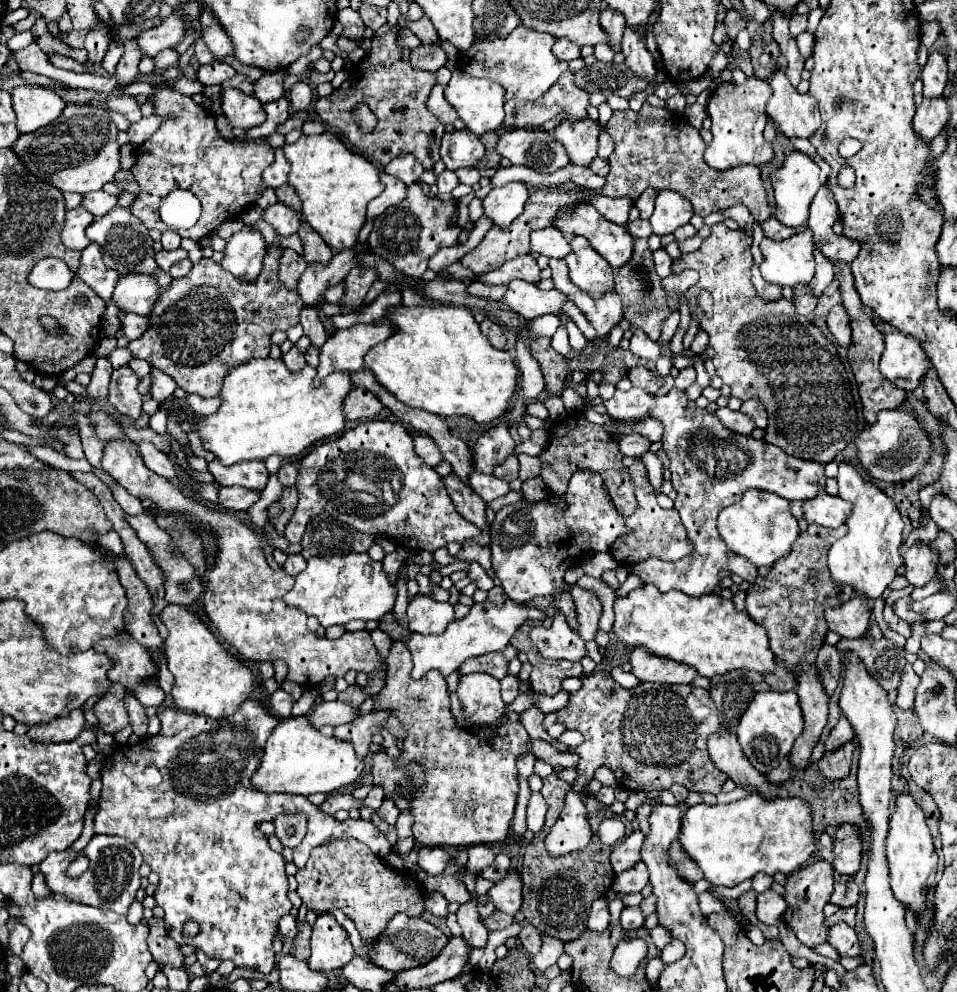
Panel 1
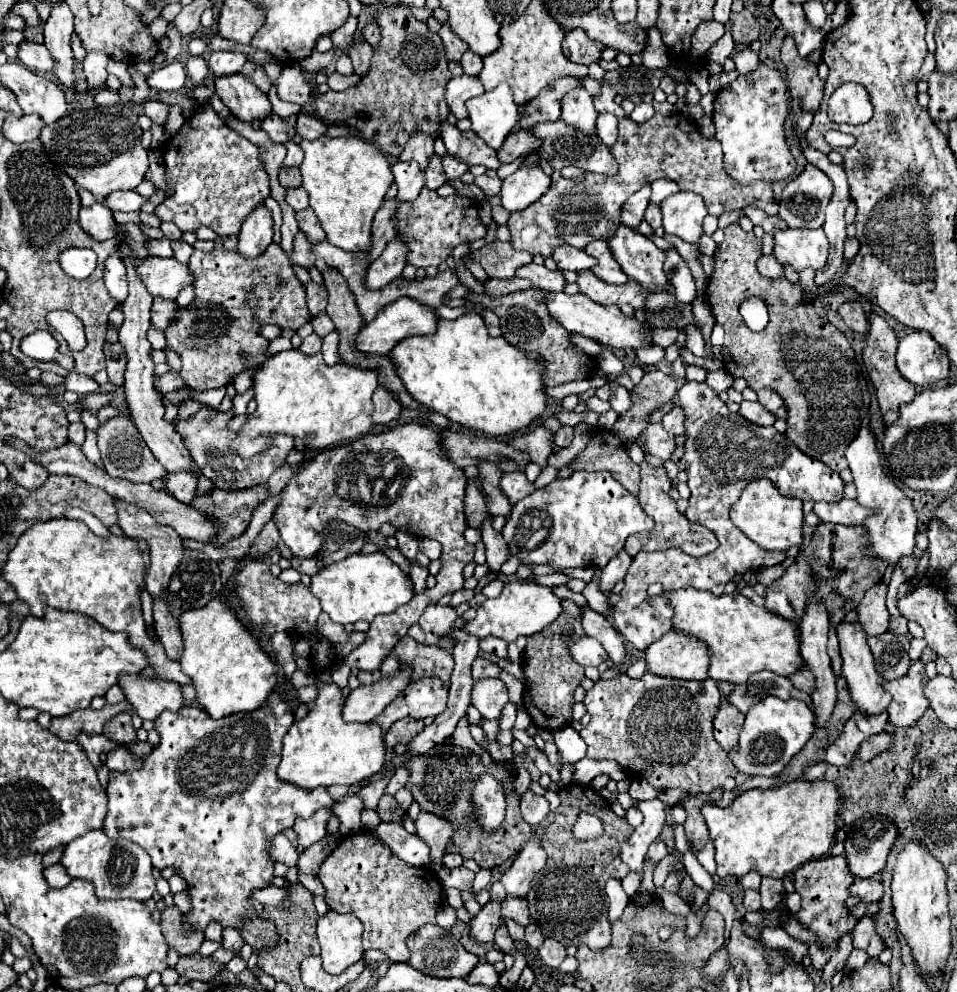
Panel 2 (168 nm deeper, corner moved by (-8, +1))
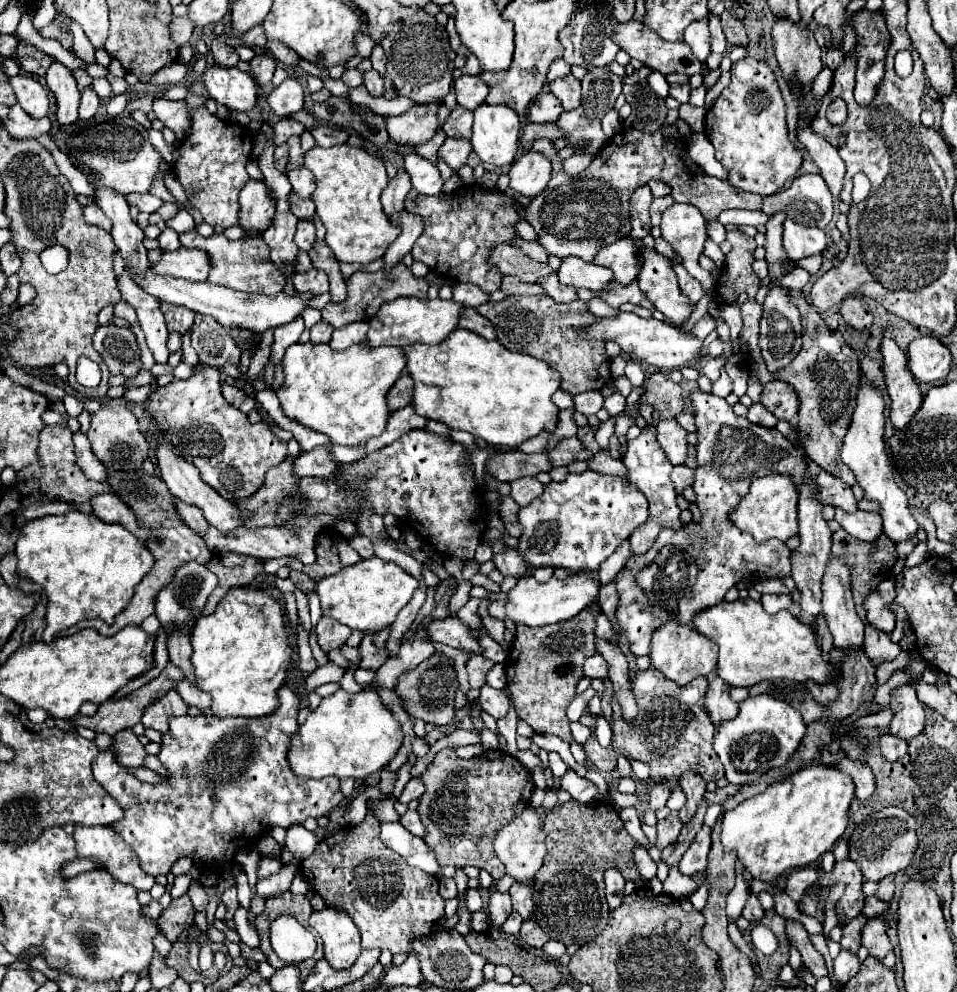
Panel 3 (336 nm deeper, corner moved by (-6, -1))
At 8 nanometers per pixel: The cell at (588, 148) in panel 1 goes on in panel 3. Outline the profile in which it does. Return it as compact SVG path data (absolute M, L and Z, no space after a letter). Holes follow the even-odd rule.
M566 75L550 81L548 85L550 85L550 93L562 101L564 111L570 111L572 107L580 105L580 81L576 77Z

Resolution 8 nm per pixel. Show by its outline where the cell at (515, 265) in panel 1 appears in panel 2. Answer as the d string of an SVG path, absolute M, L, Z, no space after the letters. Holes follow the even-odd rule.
M528 263L528 265L518 267L516 277L530 279L534 287L546 289L546 291L562 291L564 285L566 285L560 271L550 271L544 265L536 265L536 263Z

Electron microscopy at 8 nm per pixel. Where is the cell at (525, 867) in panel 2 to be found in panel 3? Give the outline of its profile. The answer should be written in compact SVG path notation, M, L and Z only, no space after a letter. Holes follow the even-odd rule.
M534 807L524 809L520 815L516 815L510 823L502 825L494 837L494 851L498 859L506 865L506 873L512 875L516 881L526 881L536 875L536 871L542 865L542 859L546 855L546 845L544 845L546 833L542 829L540 815Z

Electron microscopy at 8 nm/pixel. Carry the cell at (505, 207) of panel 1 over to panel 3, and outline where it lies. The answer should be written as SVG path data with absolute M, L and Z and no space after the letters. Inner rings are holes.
M526 151L518 161L512 163L508 171L510 187L526 197L536 197L546 189L550 173L552 165L542 153Z

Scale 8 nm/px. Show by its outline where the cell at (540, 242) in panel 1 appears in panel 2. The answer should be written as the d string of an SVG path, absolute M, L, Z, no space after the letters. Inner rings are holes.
M558 245L552 253L552 259L556 261L558 269L570 269L570 271L590 269L592 265L596 265L594 257L590 257L582 249L574 249L572 245Z

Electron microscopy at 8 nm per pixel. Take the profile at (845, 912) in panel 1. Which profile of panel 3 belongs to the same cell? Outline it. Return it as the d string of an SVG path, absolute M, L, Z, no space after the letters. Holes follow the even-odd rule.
M872 895L872 897L866 899L866 907L864 907L862 913L866 917L876 917L876 915L882 915L886 909L888 909L888 903L882 901L882 899L878 899L876 895Z

